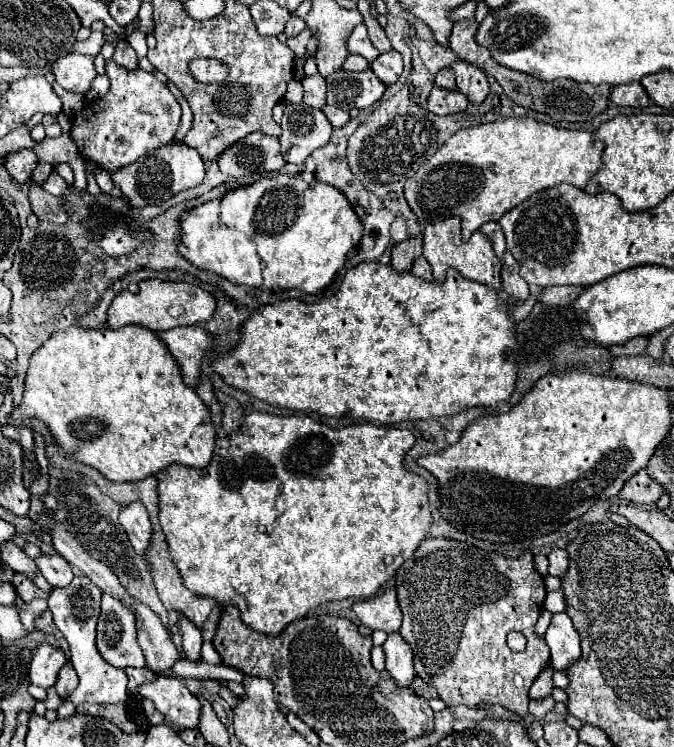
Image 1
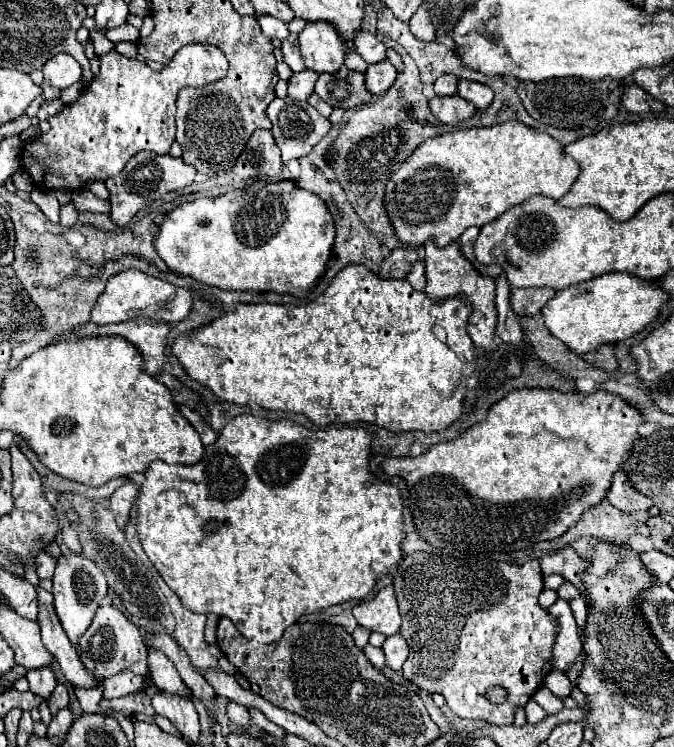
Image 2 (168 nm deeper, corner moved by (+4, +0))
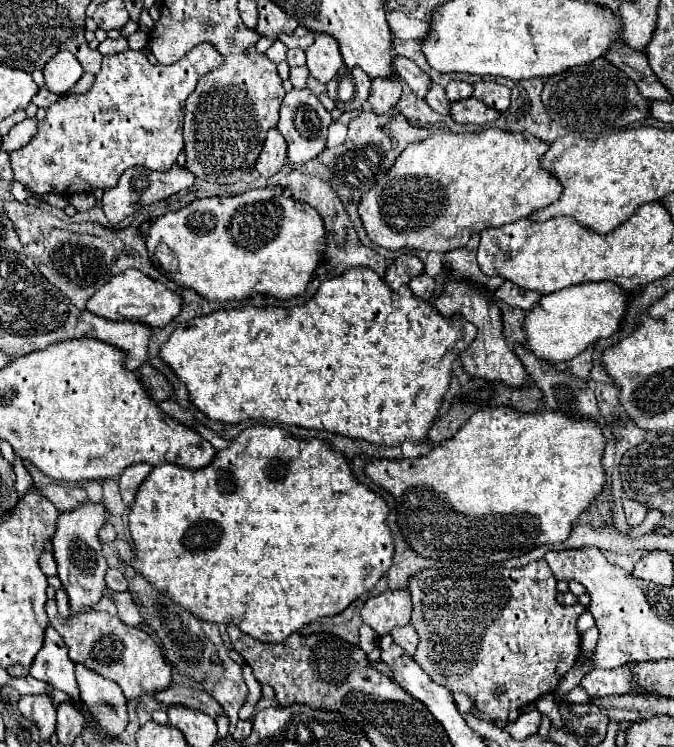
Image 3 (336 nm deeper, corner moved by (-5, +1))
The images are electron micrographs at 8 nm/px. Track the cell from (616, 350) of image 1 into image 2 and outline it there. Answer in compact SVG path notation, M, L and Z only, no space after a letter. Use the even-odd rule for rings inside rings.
M603 344L603 346L599 346L599 348L591 350L591 352L587 352L585 358L587 358L589 362L593 362L595 366L599 364L601 368L607 368L607 370L615 370L615 368L619 366L617 356L615 356L615 346L613 346L613 344Z

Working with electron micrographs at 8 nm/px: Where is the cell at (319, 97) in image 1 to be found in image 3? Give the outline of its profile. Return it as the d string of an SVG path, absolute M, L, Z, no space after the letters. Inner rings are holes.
M304 65L304 67L292 67L290 69L290 83L294 85L294 87L306 87L306 79L308 79L308 67Z

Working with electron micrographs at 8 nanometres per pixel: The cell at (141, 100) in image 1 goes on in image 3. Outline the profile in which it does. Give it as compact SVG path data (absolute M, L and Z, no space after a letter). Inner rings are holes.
M200 45L194 47L184 59L174 65L152 65L144 51L126 49L122 53L106 55L102 59L102 67L96 73L94 85L84 95L66 95L46 109L46 119L38 123L36 135L22 149L10 153L10 165L14 171L14 181L22 183L28 191L36 195L58 193L58 195L74 195L74 193L90 193L92 189L108 189L114 187L120 175L128 167L148 167L152 171L168 171L178 153L184 149L182 141L182 121L184 121L184 103L194 91L198 79L206 75L206 71L218 67L222 57L214 47Z

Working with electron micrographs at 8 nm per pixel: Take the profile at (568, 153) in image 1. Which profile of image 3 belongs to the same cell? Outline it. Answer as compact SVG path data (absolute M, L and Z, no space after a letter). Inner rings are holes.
M486 129L482 133L436 133L420 143L414 143L414 145L408 145L400 155L398 159L394 161L392 169L388 169L388 173L368 191L360 197L360 203L358 203L358 215L362 219L362 225L366 229L366 235L372 243L380 245L380 247L386 247L390 251L398 251L398 249L422 249L422 251L438 251L438 253L446 253L446 251L452 251L452 249L460 249L468 243L470 235L472 233L480 233L488 227L502 227L506 223L514 223L522 217L528 217L532 211L536 209L542 209L550 203L554 203L558 199L558 195L562 193L562 185L558 183L558 179L554 179L542 165L540 165L540 155L546 153L546 147L548 143L536 139L534 135L530 133L506 133L506 131L500 131L500 129Z

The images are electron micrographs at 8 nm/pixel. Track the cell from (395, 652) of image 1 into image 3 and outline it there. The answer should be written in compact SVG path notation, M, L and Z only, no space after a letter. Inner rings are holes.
M404 625L404 627L396 627L390 631L392 639L408 653L408 655L414 655L416 651L416 645L418 645L418 633L414 631L412 625Z

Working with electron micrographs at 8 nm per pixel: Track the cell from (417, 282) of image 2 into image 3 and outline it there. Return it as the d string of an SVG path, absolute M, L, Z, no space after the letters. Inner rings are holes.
M422 273L422 275L418 275L418 279L408 283L408 287L414 295L418 295L418 299L430 299L434 293L434 279L428 277L426 273Z

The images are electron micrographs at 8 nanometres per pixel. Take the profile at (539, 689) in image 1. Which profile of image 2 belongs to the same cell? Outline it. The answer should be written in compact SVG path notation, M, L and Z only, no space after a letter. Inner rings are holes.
M533 698L527 702L525 706L525 714L527 714L527 722L537 722L537 720L543 720L543 716L547 714Z

